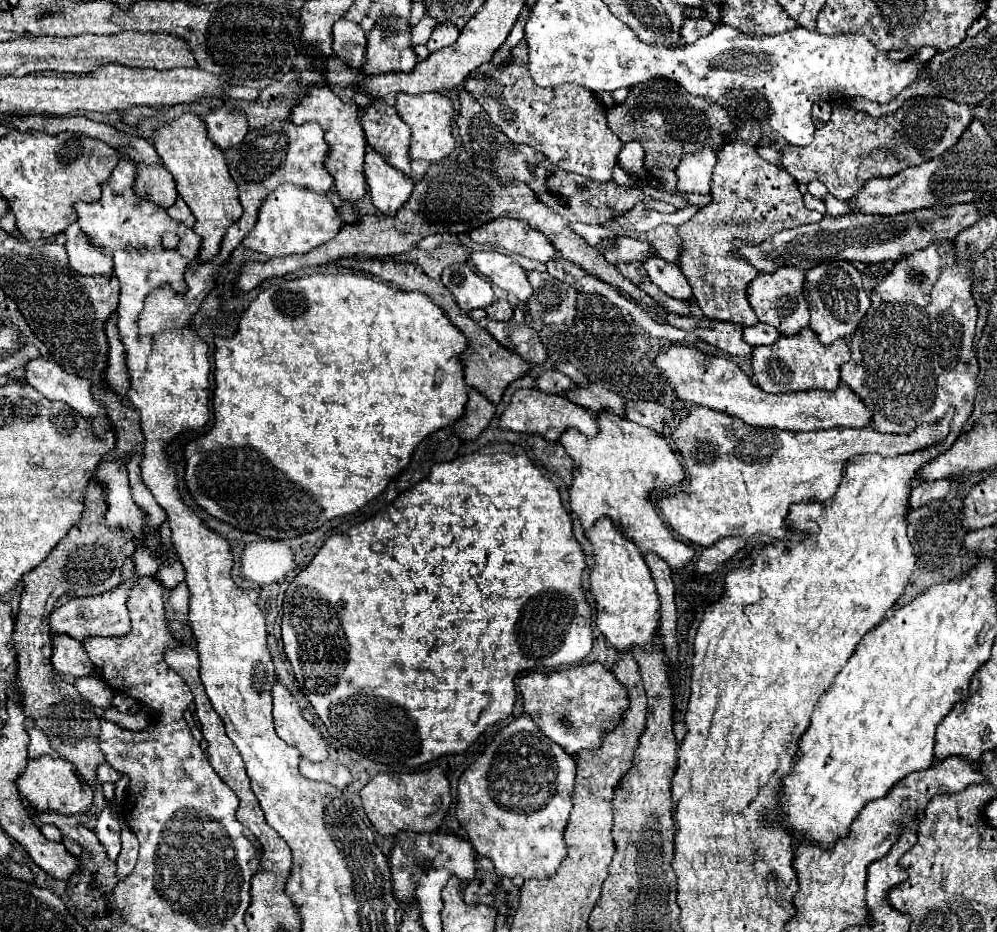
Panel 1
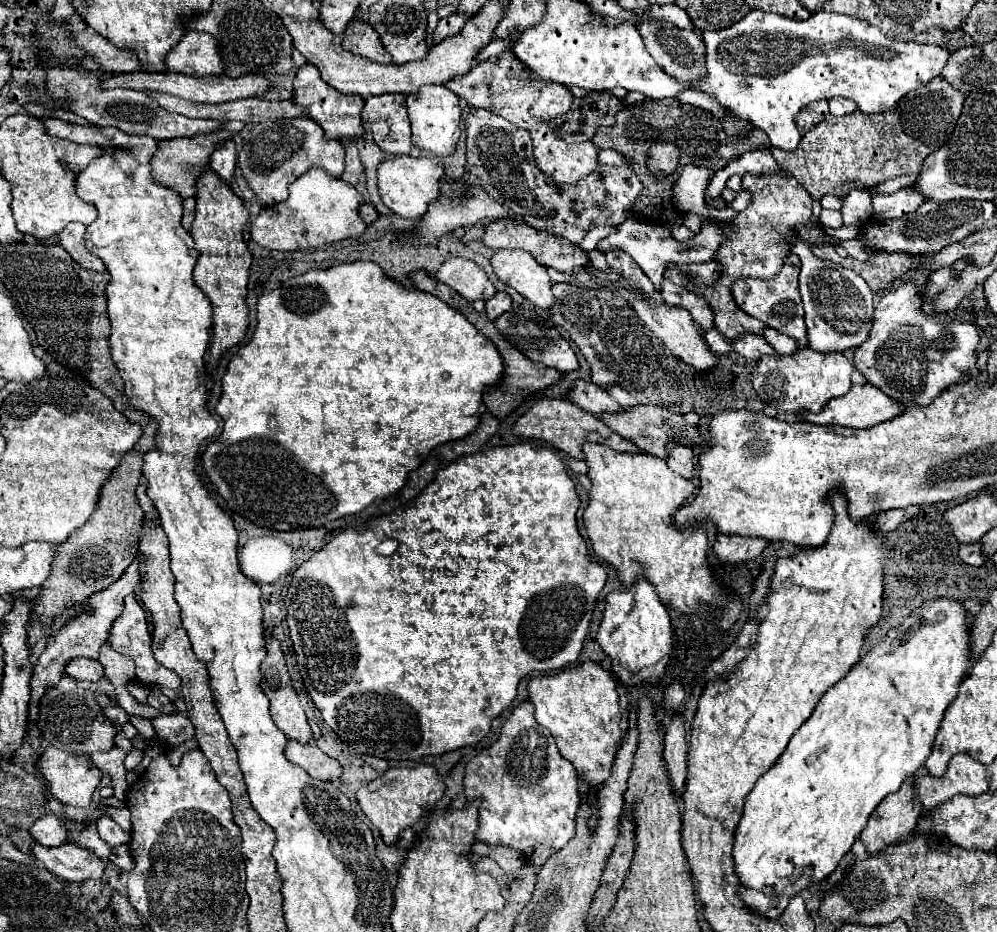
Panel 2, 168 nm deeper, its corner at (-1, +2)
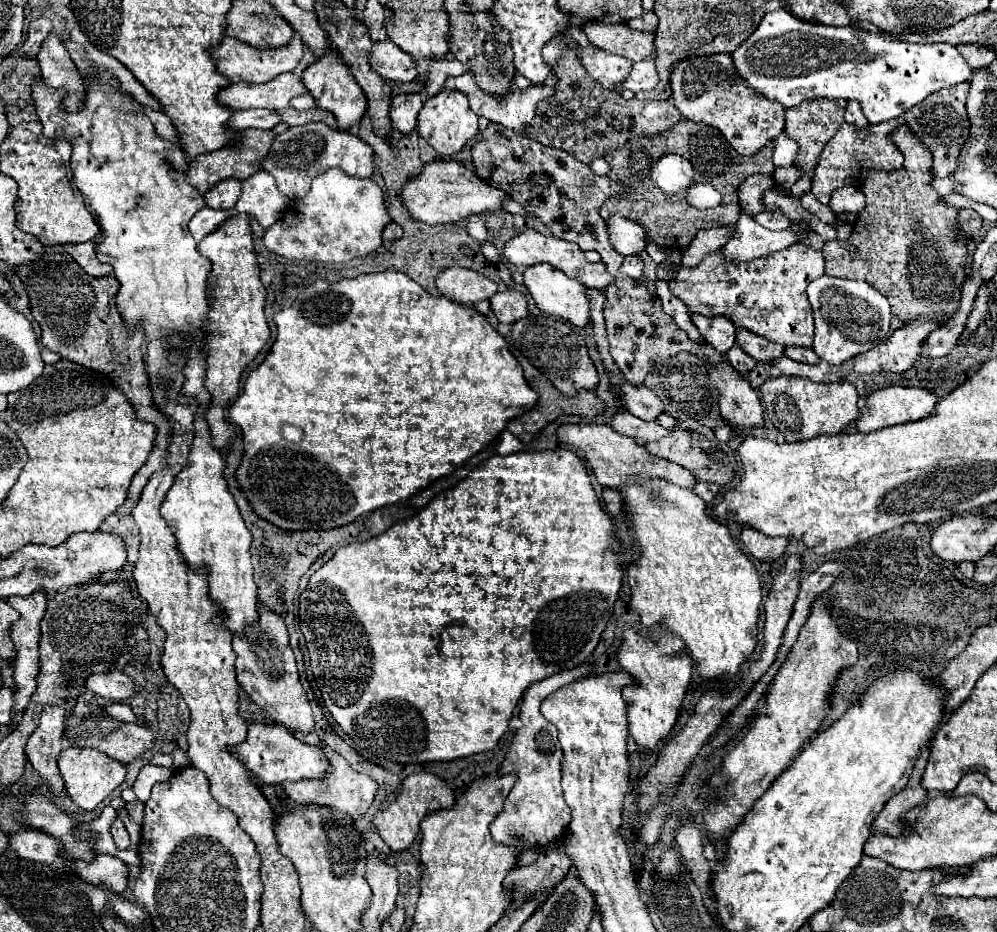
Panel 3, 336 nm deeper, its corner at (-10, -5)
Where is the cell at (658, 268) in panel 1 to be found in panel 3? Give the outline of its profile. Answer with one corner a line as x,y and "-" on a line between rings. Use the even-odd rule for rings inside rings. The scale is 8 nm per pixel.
692,314
692,322
704,340
720,354
726,354
736,344
736,326
728,318
706,318

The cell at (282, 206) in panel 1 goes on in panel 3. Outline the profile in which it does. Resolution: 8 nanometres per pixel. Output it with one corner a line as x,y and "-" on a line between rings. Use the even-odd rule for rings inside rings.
332,168
316,176
316,180
312,180
312,190
304,198
294,200
286,216
280,218
272,228
268,228
262,240
270,252
280,254
282,258
292,260
292,262
342,264
342,262
350,262
352,258
372,254
382,244
382,230
390,222
392,218
386,212
384,192
376,182
372,182
370,178
364,178
364,180
352,178
344,174
340,168

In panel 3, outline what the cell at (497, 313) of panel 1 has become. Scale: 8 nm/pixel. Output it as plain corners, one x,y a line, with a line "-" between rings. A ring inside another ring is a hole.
504,290
496,292
490,298
490,308
498,322
502,324
514,324
520,318
528,316
528,304
520,290

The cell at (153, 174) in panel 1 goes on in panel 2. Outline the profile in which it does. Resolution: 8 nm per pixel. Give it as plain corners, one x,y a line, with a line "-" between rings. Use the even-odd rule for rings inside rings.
217,131
217,133
207,133
207,135
195,135
195,137
183,137
183,139
167,139
167,141
159,141
159,147
151,159
151,167
153,167
153,181
173,189
175,193
179,193
181,199
193,197
195,195
195,179
201,171
201,167
205,167
209,163
209,155
213,145
217,145
219,141
231,139
235,133
229,131

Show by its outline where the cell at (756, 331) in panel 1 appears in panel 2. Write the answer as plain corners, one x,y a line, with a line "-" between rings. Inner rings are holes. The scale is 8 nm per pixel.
767,327
767,329
763,331
763,339
765,339
779,355
787,355
789,349
797,349
797,343
795,343
793,339
785,337
783,333
779,333
779,331
771,329
771,327

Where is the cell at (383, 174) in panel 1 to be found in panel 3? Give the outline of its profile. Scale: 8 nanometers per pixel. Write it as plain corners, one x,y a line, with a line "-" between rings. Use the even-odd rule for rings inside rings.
440,160
424,164
424,172
416,176
416,180
408,180
402,188
402,200
406,210
426,224
450,224
460,222
472,214
496,212
502,208
502,202
510,198
508,192
494,188
480,180
472,170
464,168
456,160

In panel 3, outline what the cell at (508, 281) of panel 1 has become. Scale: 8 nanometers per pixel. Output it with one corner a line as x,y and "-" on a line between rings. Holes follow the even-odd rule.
536,264
536,266
526,268
524,286
528,288
530,296
534,298
536,306
542,312
570,320
574,326
580,326
580,328
588,326
588,322
590,322
590,302
588,302
588,294
586,294
588,288
580,280
568,278
562,270
556,270
550,264

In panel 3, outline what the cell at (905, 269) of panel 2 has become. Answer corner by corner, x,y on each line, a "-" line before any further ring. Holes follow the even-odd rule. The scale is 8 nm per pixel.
906,124
898,126
890,140
904,156
904,164
896,172
870,172
862,184
866,194
866,208
858,214
854,222
852,236
848,240
832,240
824,242
822,254
826,258
826,274
848,278
848,280
864,280
872,284
878,292
882,292
892,306
892,314
900,318
902,324
914,320
916,316
926,316
944,324
950,320
960,306
960,292
966,280
966,262
968,248
966,240
960,238
958,230
958,208
942,202
942,196
932,188
932,152
910,132
-
848,246
854,246
858,254
852,254

